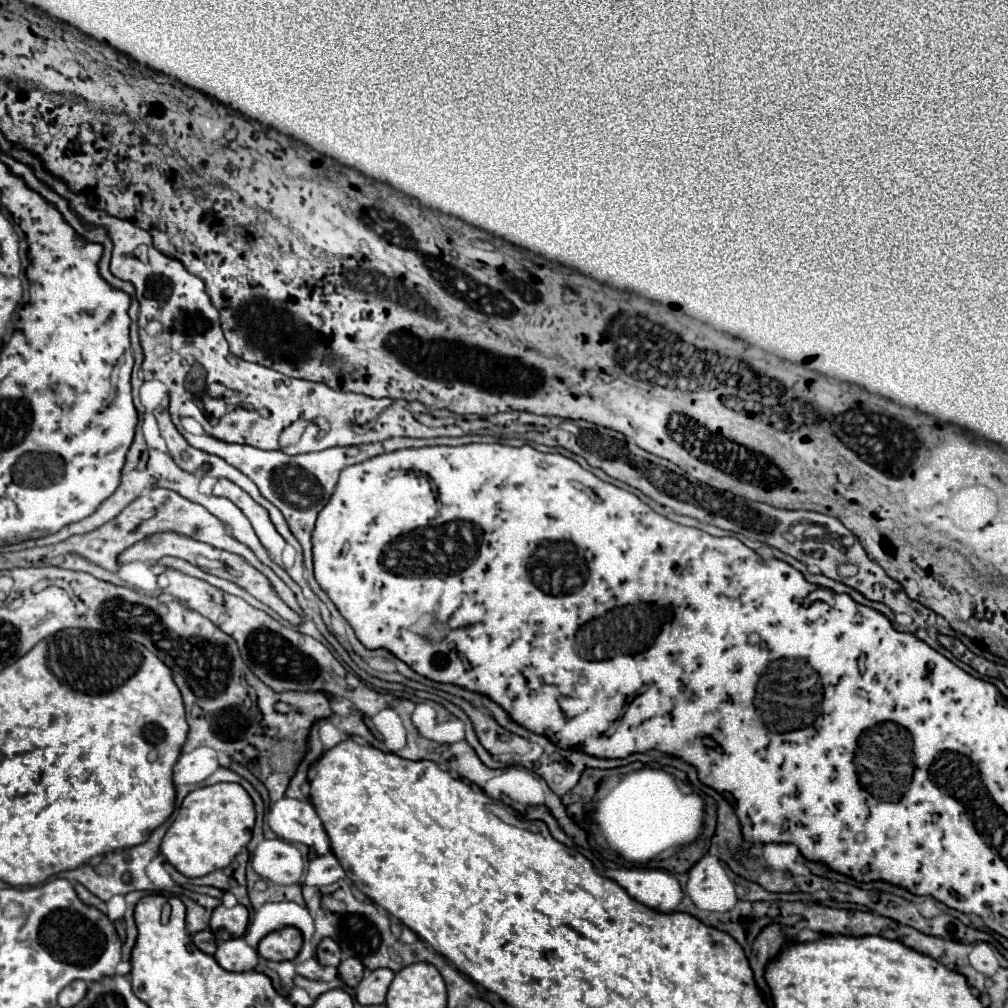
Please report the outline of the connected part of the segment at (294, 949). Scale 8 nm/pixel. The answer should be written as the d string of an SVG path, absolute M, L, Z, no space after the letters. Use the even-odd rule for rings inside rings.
M287 926L281 928L277 932L267 934L261 942L259 942L259 954L267 960L273 962L281 962L281 960L293 960L303 944L303 936L297 928Z

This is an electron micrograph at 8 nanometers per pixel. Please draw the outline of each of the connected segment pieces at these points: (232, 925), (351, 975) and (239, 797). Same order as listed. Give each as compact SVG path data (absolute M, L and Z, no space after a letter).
M223 904L213 910L211 916L211 932L217 936L217 940L231 940L237 936L243 936L249 924L249 910L241 904L235 908L225 908Z
M345 958L339 964L339 976L347 986L357 986L359 980L363 978L363 972L365 972L365 966L357 958Z
M219 782L213 786L197 788L189 792L179 808L179 814L161 842L161 854L181 874L195 878L213 870L225 868L251 840L255 826L255 808L251 796L243 786L231 782Z

